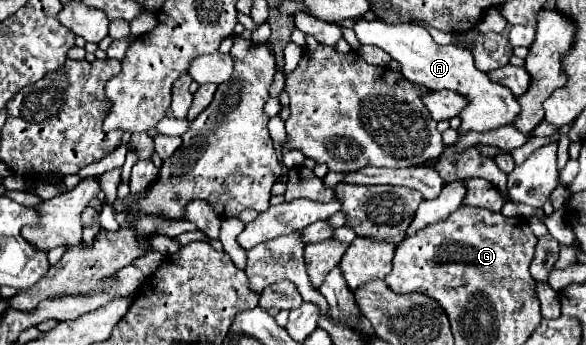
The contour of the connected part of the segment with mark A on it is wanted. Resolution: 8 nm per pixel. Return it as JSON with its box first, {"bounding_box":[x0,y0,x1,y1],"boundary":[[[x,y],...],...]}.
{"bounding_box":[353,17,519,131],"boundary":[[[359,17],[353,25],[353,31],[363,45],[375,45],[387,51],[401,65],[401,73],[409,81],[419,83],[432,91],[450,89],[465,95],[469,99],[469,105],[459,115],[463,121],[461,131],[487,131],[487,129],[507,125],[517,117],[519,105],[515,95],[503,85],[493,83],[487,77],[487,73],[481,73],[473,65],[473,55],[469,53],[469,49],[457,45],[445,45],[445,47],[437,45],[429,35],[429,31],[415,23],[389,25],[383,21],[367,21]]]}

